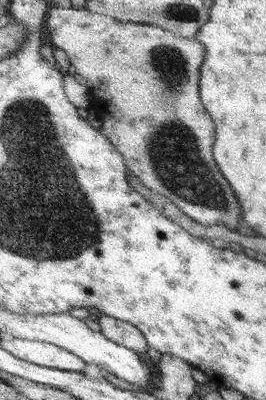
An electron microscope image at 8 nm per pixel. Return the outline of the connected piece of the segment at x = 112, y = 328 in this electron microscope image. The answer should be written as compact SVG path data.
M104 315L100 318L99 324L108 339L114 340L138 354L147 353L148 348L151 348L144 331L130 322L123 322L112 316Z

